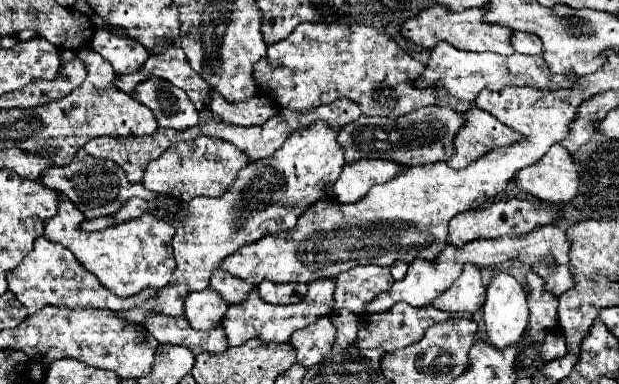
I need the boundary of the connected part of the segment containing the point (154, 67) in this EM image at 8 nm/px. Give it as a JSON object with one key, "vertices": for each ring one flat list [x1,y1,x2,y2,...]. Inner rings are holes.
{"vertices":[[170,49,170,53,162,53,162,57,148,57,144,67,138,73,132,75,118,75,114,79,114,85,124,91,126,95,132,95,136,85,148,79,164,79,172,85,184,89,194,103,198,111,206,111,210,107,210,91,212,87,198,77,198,73,190,67,186,55,182,49]]}

